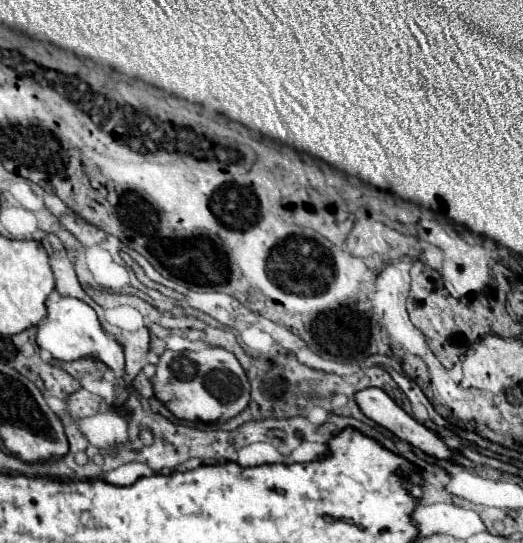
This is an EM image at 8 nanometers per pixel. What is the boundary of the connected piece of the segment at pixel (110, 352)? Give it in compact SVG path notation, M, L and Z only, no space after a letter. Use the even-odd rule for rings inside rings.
M76 297L48 299L48 315L38 323L38 347L48 351L58 361L76 361L80 357L94 357L106 363L116 375L124 375L124 353L122 345L104 331L96 311Z

